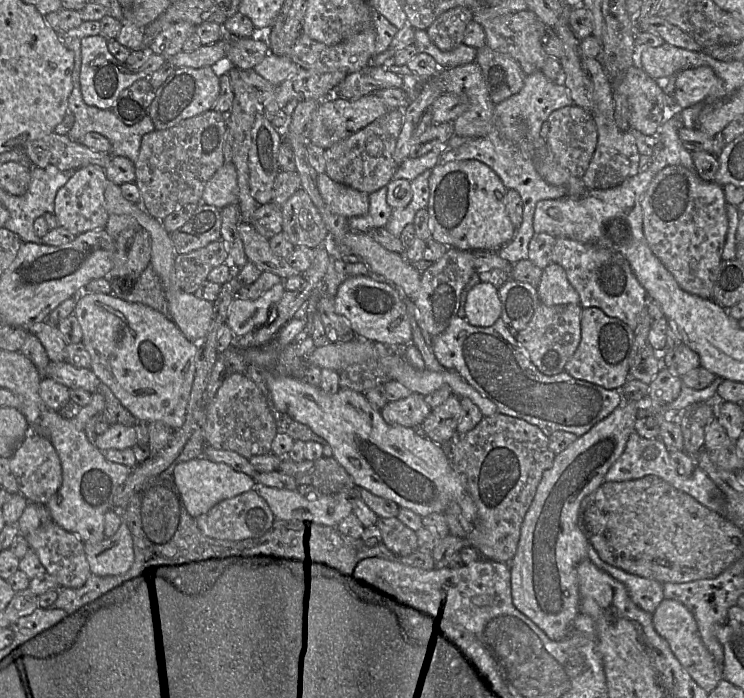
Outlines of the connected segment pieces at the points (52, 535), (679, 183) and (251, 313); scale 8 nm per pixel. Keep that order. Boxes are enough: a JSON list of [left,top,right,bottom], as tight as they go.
[[25,521,91,588],[641,165,728,299],[226,280,285,338]]

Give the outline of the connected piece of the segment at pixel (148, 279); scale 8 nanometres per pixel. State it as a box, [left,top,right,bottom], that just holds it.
[121,264,173,321]

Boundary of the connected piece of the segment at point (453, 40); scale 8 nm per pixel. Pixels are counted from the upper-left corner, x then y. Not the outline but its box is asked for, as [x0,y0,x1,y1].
[425,6,472,51]

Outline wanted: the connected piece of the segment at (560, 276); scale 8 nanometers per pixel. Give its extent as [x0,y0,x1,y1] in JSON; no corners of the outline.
[537,263,580,306]

